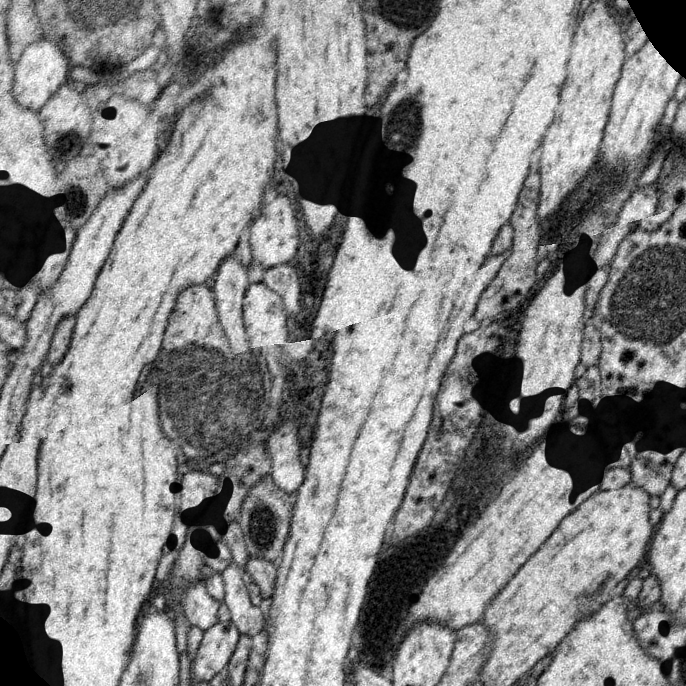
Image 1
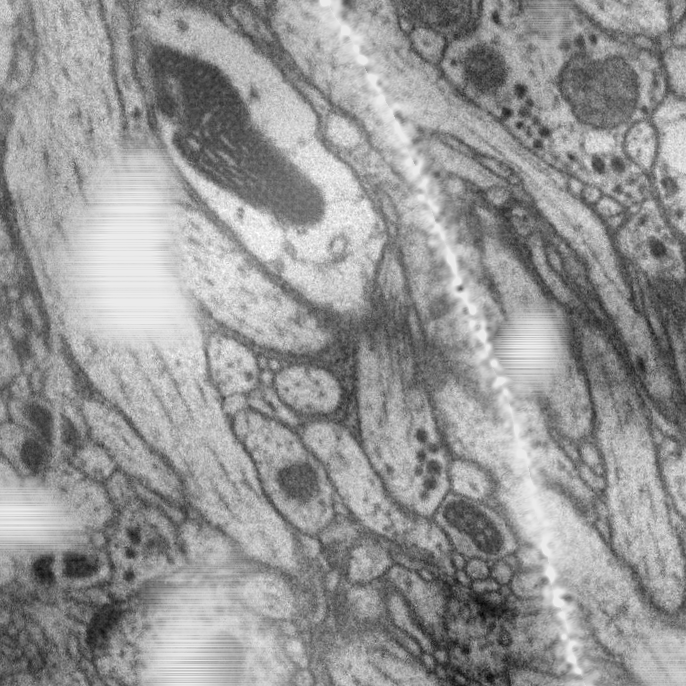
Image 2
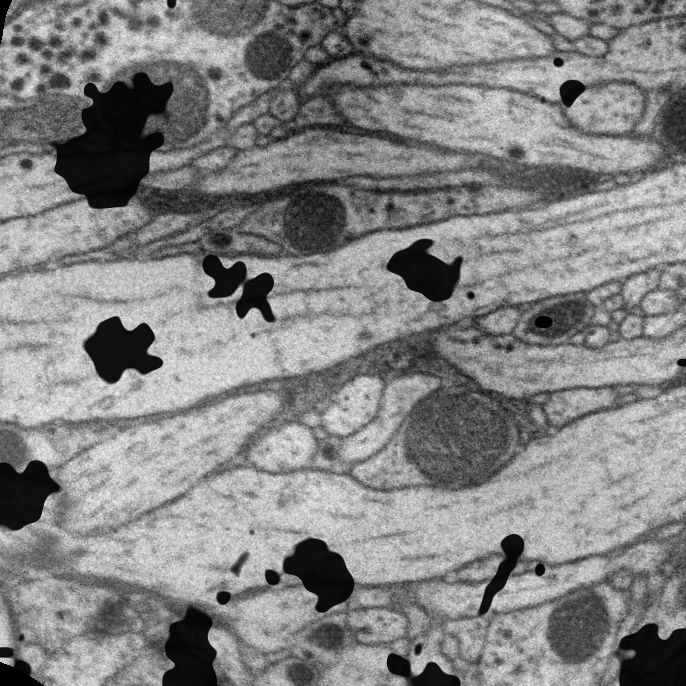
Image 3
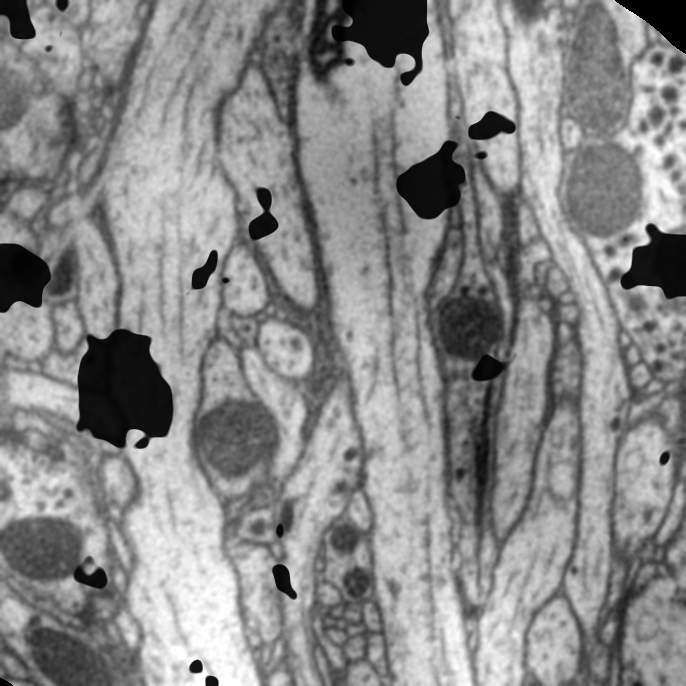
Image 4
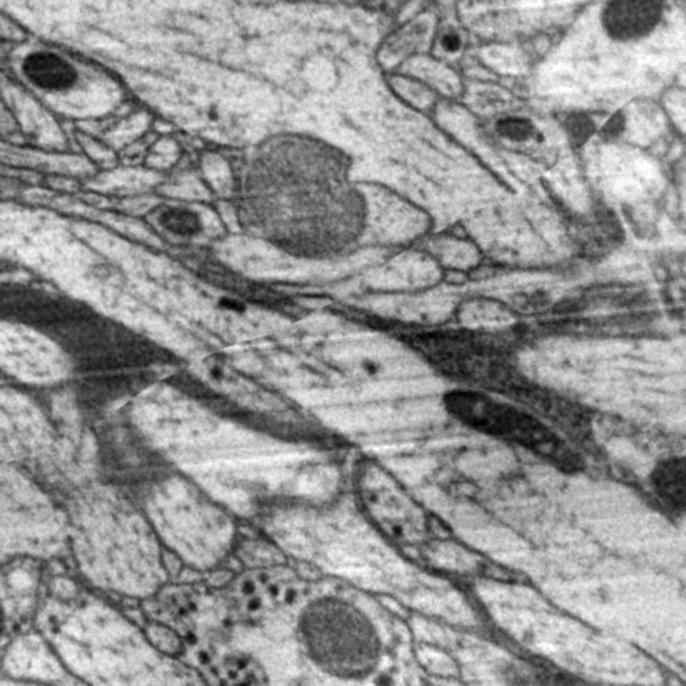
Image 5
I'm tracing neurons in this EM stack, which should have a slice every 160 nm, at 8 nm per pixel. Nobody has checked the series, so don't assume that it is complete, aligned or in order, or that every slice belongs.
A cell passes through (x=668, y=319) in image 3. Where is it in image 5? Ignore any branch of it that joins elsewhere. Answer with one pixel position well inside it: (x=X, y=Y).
(x=128, y=130)

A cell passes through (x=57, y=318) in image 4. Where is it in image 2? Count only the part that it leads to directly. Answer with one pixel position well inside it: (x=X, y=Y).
(x=95, y=461)

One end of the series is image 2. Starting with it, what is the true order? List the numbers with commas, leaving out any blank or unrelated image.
2, 4, 3, 1, 5

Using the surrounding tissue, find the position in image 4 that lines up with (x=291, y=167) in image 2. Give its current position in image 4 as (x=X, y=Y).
(x=395, y=158)

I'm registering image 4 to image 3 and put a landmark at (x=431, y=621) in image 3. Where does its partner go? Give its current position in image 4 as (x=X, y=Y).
(x=56, y=398)

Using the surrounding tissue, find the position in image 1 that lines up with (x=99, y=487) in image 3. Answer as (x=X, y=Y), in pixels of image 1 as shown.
(x=330, y=65)

